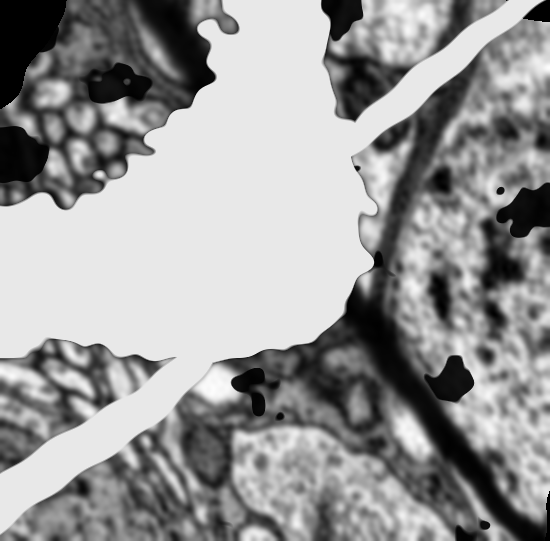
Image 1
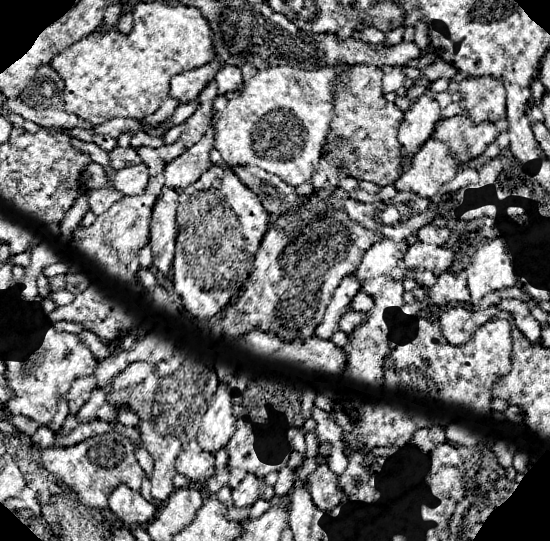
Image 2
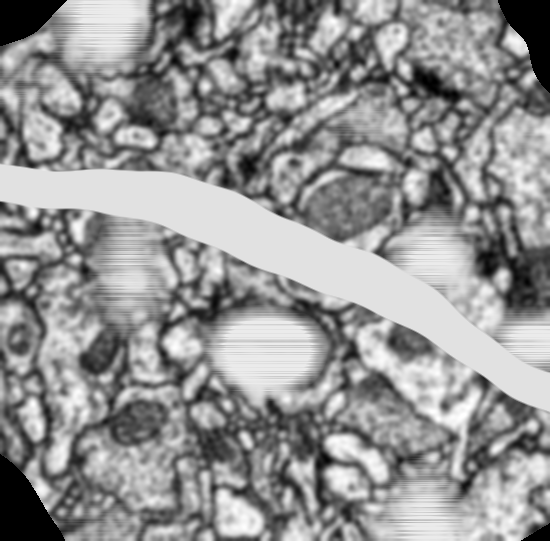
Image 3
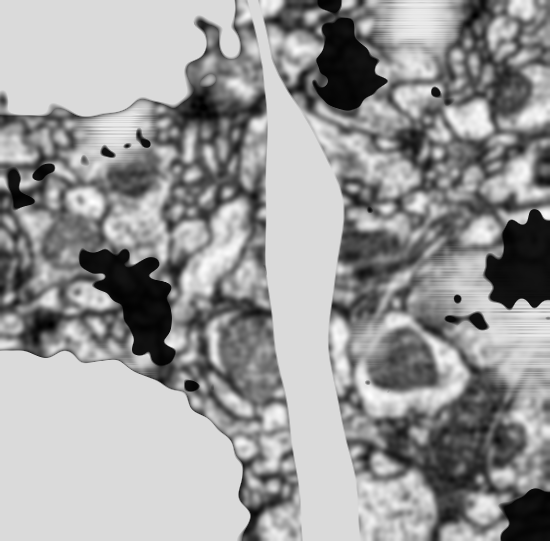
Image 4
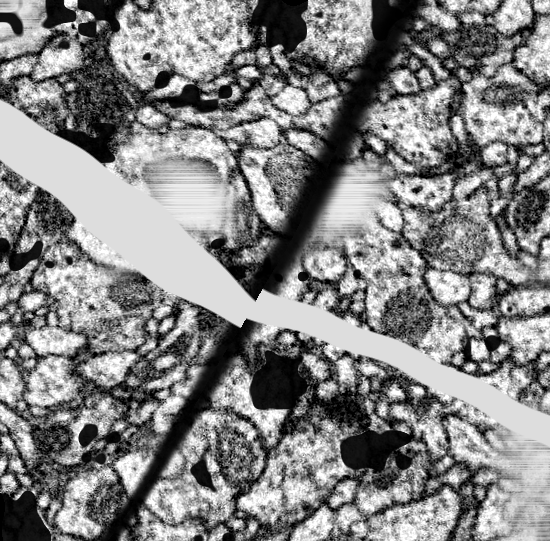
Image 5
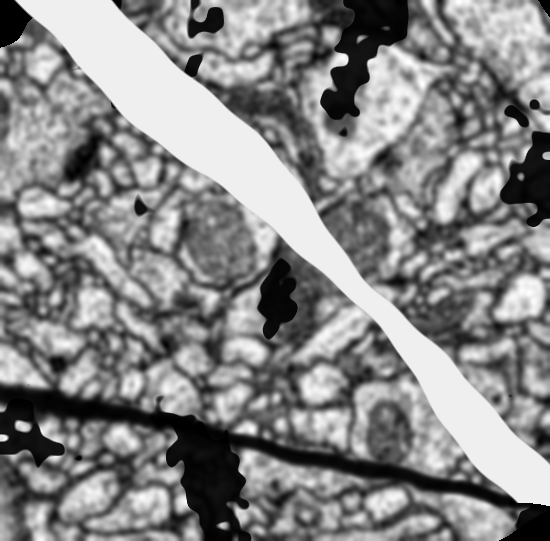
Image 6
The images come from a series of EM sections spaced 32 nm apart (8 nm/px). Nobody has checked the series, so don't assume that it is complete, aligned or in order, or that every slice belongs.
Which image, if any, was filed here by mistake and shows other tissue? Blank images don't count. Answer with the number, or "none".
1

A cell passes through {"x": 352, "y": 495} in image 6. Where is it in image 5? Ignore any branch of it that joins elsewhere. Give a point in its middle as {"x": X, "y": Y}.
{"x": 345, "y": 492}

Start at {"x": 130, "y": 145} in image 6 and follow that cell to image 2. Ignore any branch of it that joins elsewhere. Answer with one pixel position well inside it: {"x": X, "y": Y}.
{"x": 119, "y": 158}

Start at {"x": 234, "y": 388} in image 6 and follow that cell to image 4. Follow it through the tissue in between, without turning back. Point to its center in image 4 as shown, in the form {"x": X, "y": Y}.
{"x": 210, "y": 193}

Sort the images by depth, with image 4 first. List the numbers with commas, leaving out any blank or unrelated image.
4, 5, 2, 3, 6

